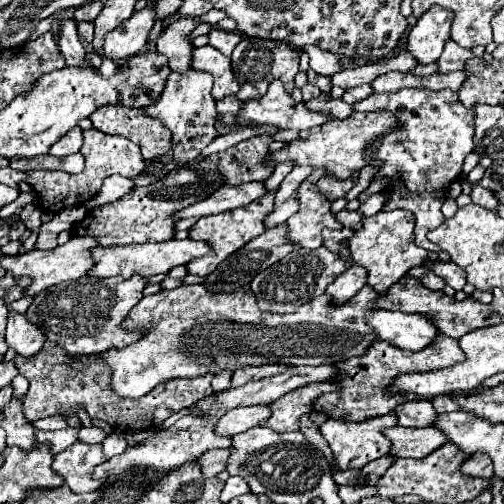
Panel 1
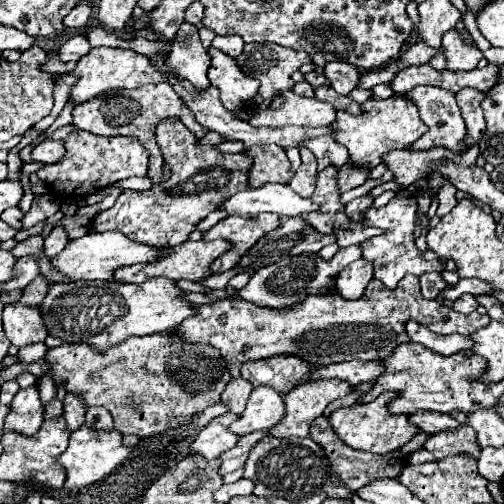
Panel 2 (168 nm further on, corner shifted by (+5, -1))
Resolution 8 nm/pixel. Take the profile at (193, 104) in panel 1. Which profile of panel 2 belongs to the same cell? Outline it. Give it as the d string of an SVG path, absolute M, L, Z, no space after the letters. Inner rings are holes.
M182 23L178 29L176 39L172 41L172 49L166 59L168 67L176 71L180 79L190 81L196 89L204 91L210 87L208 81L208 67L210 55L208 49L202 47L198 29L190 23Z

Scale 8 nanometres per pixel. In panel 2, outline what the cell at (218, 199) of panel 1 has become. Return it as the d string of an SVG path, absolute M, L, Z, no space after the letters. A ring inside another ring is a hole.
M268 183L260 189L246 189L236 193L222 205L228 215L254 217L258 213L276 213L280 217L298 217L302 213L316 211L316 203L300 197L288 185Z

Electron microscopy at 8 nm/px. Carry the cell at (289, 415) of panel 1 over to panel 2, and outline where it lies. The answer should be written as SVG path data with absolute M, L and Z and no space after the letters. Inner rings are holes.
M326 379L326 381L310 381L298 385L290 393L284 395L286 401L286 417L270 429L274 437L310 437L308 431L312 421L324 413L328 403L340 399L354 391L354 385L344 383L342 379Z

